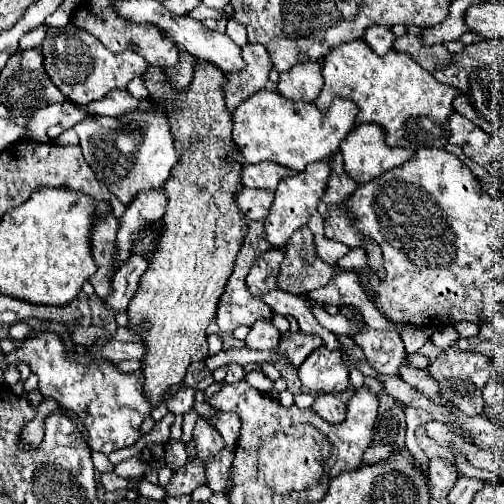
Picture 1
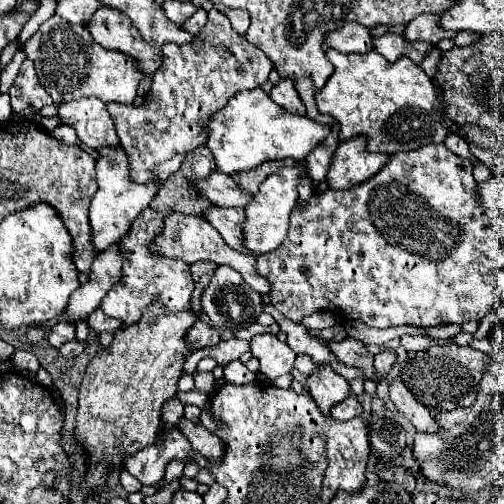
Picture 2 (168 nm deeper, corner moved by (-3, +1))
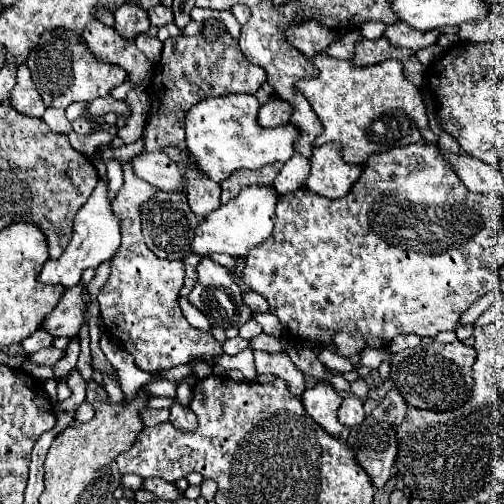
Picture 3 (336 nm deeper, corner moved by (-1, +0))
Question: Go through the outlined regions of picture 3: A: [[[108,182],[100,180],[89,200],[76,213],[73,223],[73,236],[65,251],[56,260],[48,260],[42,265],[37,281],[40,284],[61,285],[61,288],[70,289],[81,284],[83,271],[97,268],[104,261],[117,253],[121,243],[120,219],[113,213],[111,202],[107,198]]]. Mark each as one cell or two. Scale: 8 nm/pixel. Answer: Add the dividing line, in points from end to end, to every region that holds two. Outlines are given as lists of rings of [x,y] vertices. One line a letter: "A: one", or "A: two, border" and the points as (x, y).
A: one

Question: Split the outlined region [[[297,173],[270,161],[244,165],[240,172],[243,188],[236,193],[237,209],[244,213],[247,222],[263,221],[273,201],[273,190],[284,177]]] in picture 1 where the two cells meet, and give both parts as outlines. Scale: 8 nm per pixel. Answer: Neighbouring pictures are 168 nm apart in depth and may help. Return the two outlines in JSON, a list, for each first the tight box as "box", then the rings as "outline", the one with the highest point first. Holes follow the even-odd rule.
[{"box":[240,161,297,191],"outline":[[[261,161],[260,163],[244,165],[240,172],[240,182],[243,188],[273,191],[282,178],[292,177],[295,173],[297,172],[283,165]]]},{"box":[235,188,273,222],"outline":[[[242,188],[235,196],[237,209],[244,213],[247,222],[263,221],[272,205],[273,191]]]}]

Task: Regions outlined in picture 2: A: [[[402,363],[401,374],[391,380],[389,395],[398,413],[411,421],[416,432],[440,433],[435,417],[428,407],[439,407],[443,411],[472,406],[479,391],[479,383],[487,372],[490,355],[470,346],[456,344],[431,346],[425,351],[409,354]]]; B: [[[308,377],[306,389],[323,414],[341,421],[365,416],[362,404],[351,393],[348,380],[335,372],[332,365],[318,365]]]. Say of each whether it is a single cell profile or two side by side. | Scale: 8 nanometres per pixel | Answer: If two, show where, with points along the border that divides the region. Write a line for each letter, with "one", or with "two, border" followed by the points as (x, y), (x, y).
A: two, border (400, 375), (406, 387), (427, 407)
B: two, border (351, 394), (335, 403), (329, 410), (330, 414)

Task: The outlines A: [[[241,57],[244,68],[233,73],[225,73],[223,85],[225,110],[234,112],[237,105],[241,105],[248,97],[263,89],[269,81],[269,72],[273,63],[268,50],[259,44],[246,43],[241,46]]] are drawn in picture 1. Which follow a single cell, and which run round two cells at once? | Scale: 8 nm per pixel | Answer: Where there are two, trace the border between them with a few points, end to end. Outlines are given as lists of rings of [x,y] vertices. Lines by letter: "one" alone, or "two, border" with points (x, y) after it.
A: one

